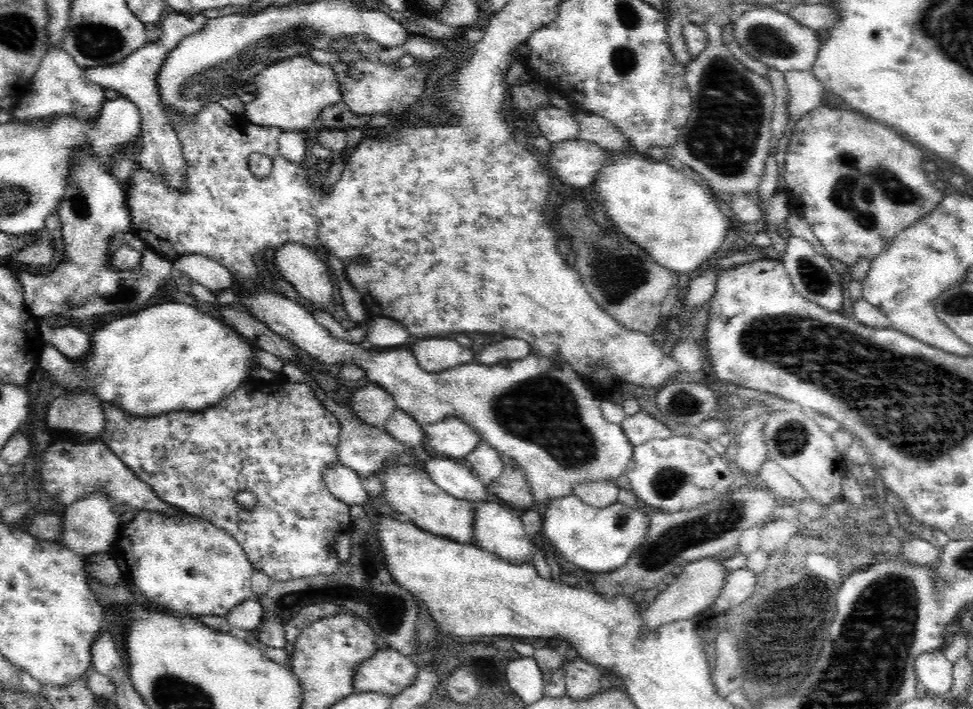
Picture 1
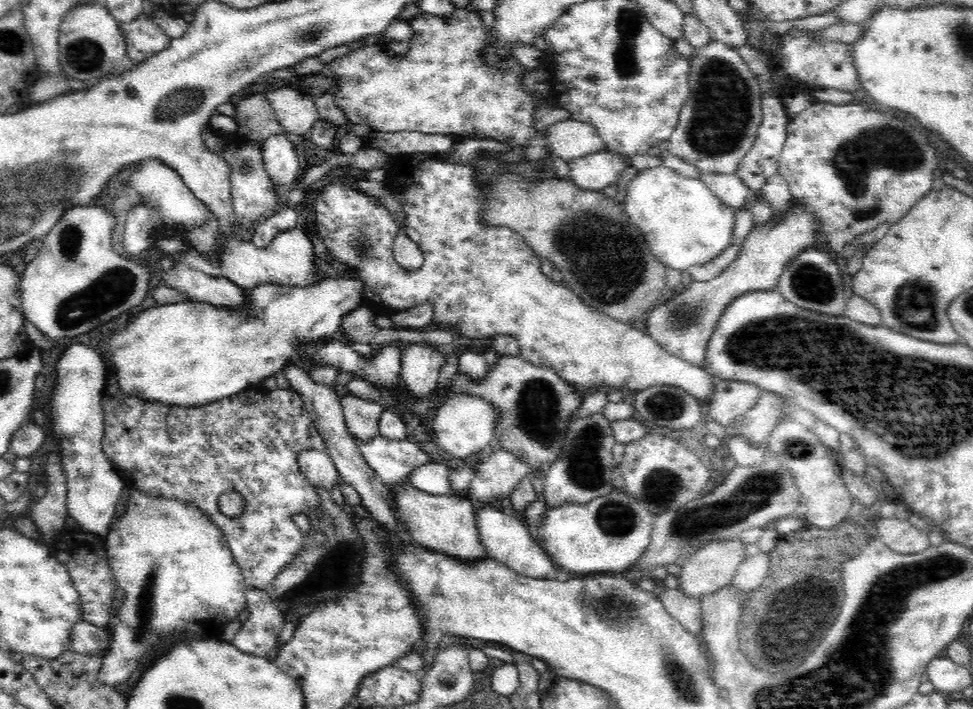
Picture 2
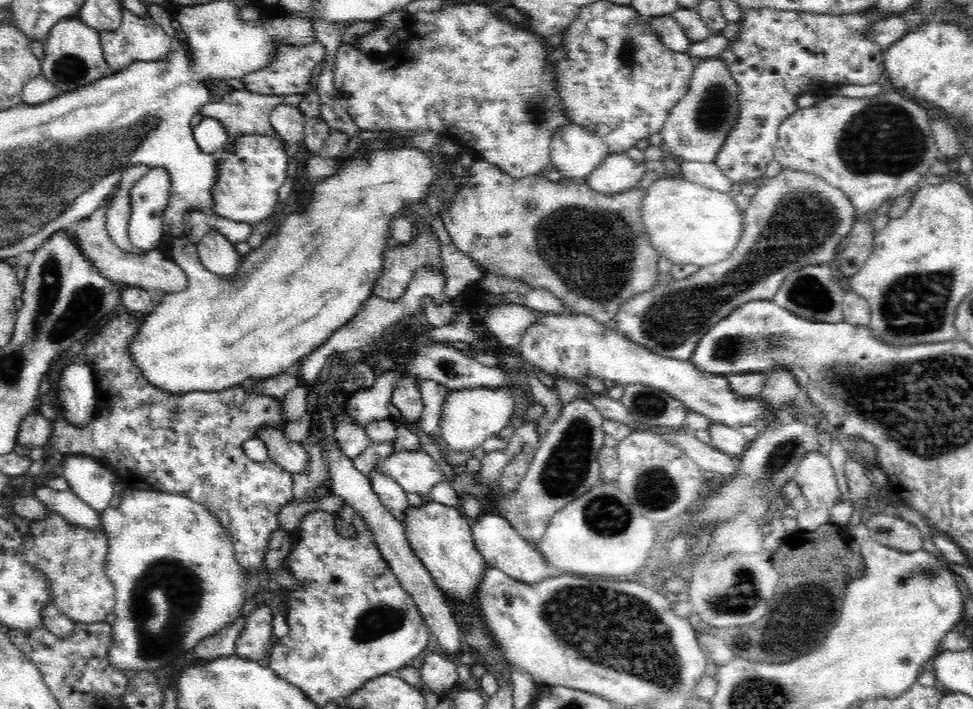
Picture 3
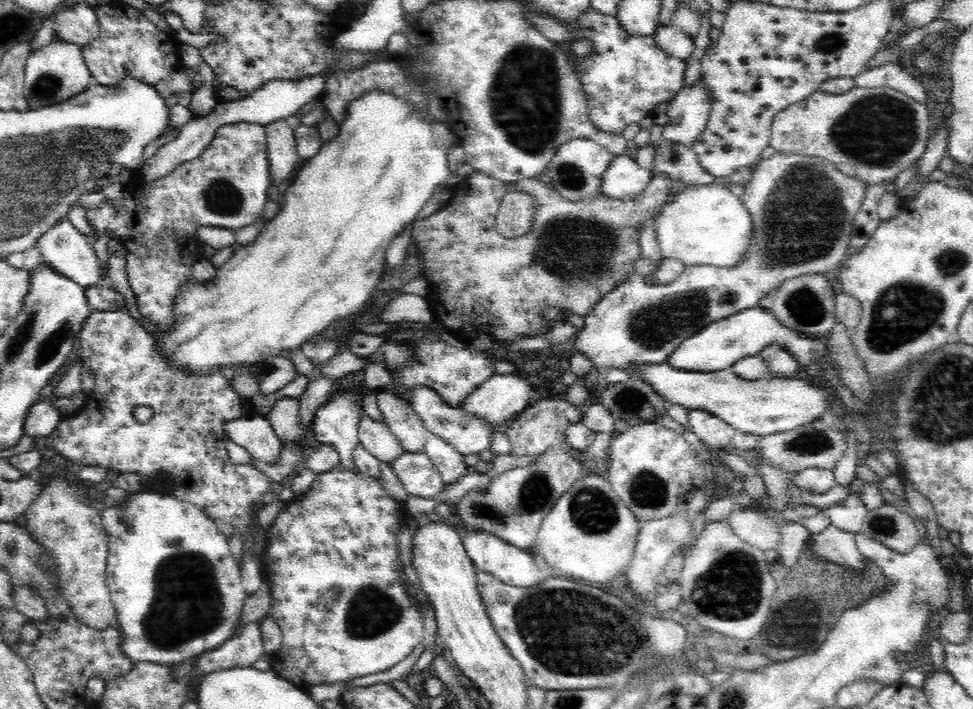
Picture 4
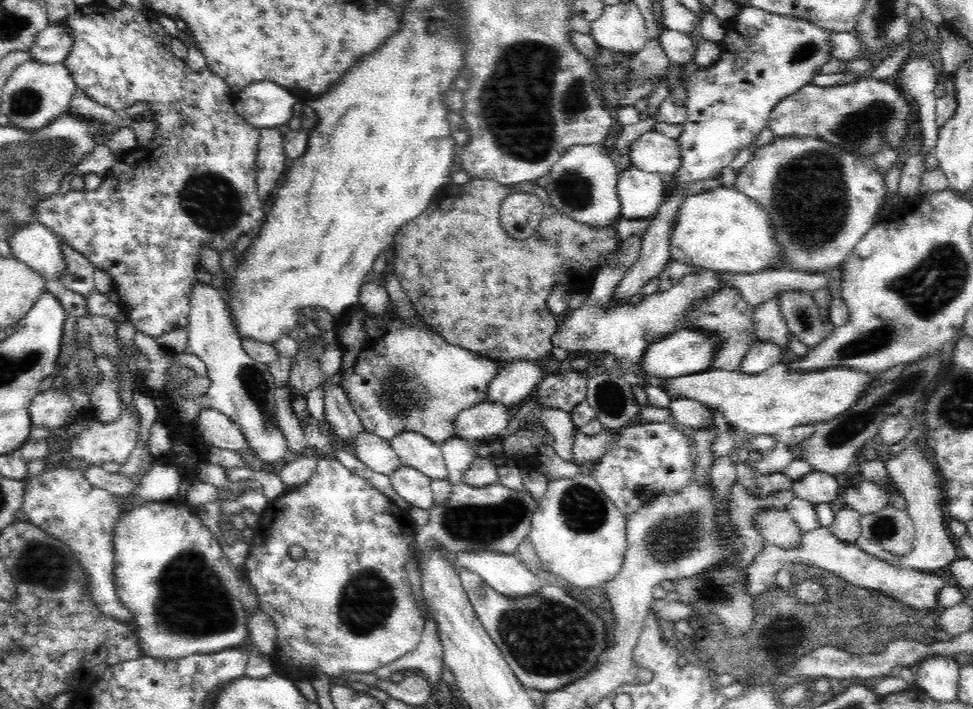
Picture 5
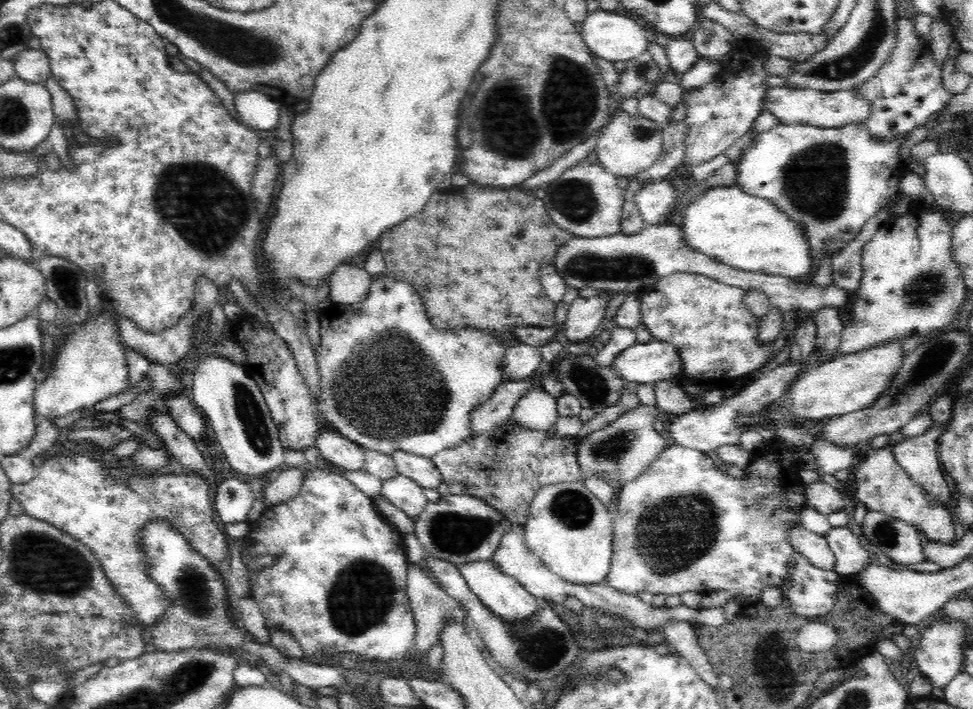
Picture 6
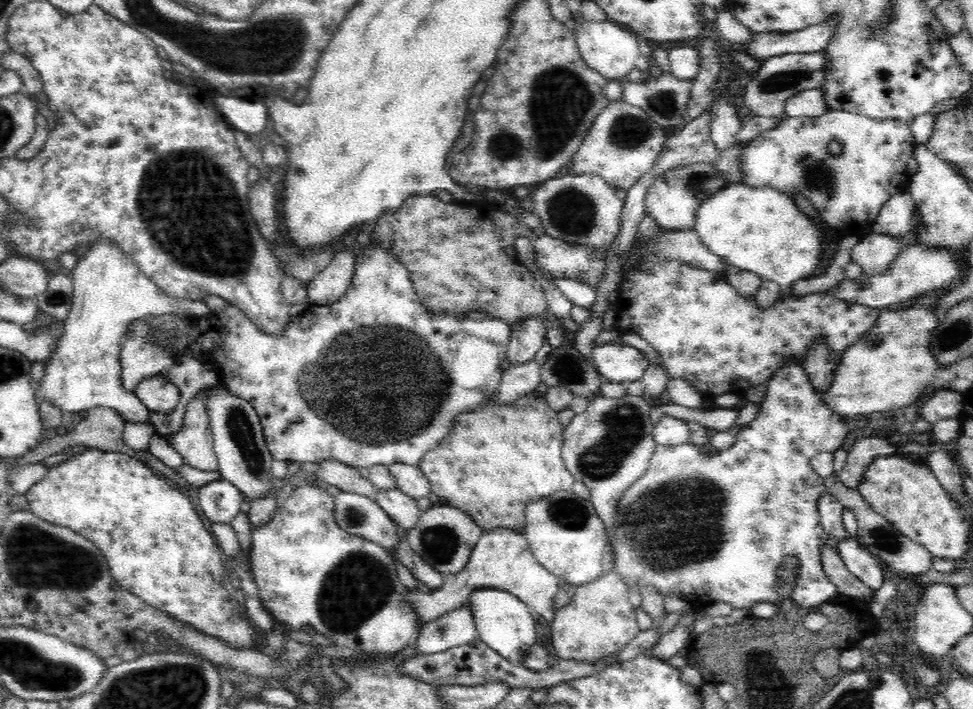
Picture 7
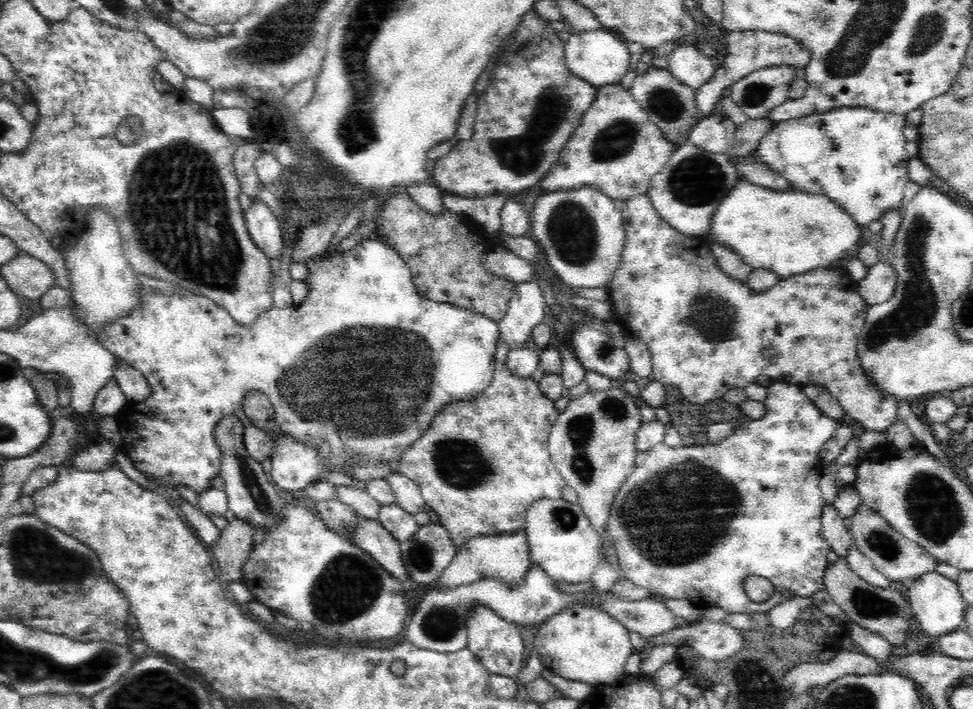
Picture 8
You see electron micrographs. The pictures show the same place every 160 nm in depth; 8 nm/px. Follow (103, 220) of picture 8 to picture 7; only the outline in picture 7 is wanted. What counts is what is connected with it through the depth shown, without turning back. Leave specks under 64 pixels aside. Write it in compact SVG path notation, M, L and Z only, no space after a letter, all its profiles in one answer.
M100 240L98 244L94 246L89 246L84 248L83 250L77 251L78 257L80 260L78 261L77 266L72 270L72 279L74 281L74 294L72 294L72 308L70 308L70 312L68 314L68 318L62 322L63 331L61 337L58 339L56 343L56 348L54 352L51 354L51 357L45 363L45 375L42 377L42 382L40 384L39 391L36 395L36 402L39 405L40 402L51 402L54 406L57 406L61 411L66 411L69 413L78 413L81 411L88 411L89 409L95 408L97 406L106 406L107 408L112 408L120 414L123 415L123 418L127 420L127 422L146 422L150 423L150 410L144 405L144 403L140 402L140 399L136 397L136 393L134 391L128 391L128 389L124 389L124 385L122 385L122 363L120 363L120 352L122 352L122 340L125 338L125 334L127 333L128 327L134 320L137 318L142 318L143 316L148 315L163 315L163 314L180 314L180 313L192 313L195 315L202 314L210 314L210 308L206 305L206 302L199 300L176 300L175 298L170 298L167 294L164 294L161 290L158 290L158 287L150 281L145 274L138 269L138 266L132 262L131 257L122 252L115 245L115 241L112 240Z

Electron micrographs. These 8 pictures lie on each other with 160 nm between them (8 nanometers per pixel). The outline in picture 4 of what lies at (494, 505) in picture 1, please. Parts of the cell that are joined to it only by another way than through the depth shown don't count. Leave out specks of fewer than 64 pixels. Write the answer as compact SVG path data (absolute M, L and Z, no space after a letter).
M488 531L463 533L462 543L464 543L464 549L468 553L468 558L472 559L476 570L486 571L506 584L531 587L536 583L540 584L540 581L544 580L544 576L546 576L546 572L535 565L531 550L520 549Z

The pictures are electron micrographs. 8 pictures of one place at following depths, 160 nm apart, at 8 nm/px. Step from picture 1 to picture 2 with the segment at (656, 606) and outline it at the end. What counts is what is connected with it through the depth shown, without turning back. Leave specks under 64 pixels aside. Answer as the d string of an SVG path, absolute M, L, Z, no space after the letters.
M739 538L714 540L714 542L706 544L704 548L697 550L674 570L676 576L675 586L686 596L695 596L698 599L724 588L724 586L731 584L738 567L742 564L742 561L748 558L744 553L746 547Z

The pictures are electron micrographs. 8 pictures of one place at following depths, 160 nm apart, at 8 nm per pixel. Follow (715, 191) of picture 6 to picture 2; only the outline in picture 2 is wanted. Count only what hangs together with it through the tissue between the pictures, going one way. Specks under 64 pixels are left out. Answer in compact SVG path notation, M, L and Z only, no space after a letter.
M661 165L640 172L629 172L622 185L624 215L643 232L651 253L668 269L683 272L691 266L711 262L731 244L735 212L724 205L700 179L685 178L682 174Z

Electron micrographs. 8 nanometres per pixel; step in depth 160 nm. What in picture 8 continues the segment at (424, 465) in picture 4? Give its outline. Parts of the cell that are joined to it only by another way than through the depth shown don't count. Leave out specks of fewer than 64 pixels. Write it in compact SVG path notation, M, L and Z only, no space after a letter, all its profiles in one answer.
M398 503L382 505L377 516L374 517L374 521L382 523L384 528L392 533L392 536L396 537L400 544L405 540L410 540L420 528L414 515L402 509Z

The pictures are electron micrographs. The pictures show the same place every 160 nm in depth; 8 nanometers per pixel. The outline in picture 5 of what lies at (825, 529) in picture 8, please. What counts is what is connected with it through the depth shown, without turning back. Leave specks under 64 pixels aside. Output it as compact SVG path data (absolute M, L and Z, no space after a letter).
M813 471L801 479L793 481L792 491L797 497L806 499L812 504L832 502L839 496L840 485L835 475L826 472Z

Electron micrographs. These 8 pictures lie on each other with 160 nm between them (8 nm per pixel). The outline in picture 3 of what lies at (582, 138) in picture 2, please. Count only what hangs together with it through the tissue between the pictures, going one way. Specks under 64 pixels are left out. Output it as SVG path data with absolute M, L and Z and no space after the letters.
M568 123L559 126L551 142L551 166L562 175L562 178L568 178L575 184L584 184L588 180L588 174L592 174L598 169L600 162L610 155L610 150L601 136L593 134L586 127L576 123Z

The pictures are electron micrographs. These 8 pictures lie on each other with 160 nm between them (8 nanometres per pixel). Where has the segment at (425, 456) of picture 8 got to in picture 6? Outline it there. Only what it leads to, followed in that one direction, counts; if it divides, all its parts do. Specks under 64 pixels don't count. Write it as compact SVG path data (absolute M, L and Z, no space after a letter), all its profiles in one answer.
M510 418L508 422L498 426L496 432L492 432L492 434L472 432L460 446L439 452L431 459L436 464L436 469L440 471L442 483L448 483L448 486L452 486L454 483L464 482L466 485L466 492L464 493L478 499L484 499L486 505L492 506L504 518L512 521L512 524L516 523L523 526L528 518L530 504L539 488L584 480L582 469L578 465L578 457L576 457L577 439L555 436L553 432L554 428L550 428L548 432L523 428L517 426Z

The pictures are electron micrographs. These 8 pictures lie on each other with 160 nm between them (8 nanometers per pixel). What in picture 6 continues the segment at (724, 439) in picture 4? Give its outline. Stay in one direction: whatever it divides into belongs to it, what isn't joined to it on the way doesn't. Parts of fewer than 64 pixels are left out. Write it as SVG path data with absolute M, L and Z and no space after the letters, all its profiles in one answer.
M664 378L664 380L656 380L654 383L656 406L660 410L664 410L668 414L676 415L676 418L695 410L695 402L674 381L671 382L670 379Z

